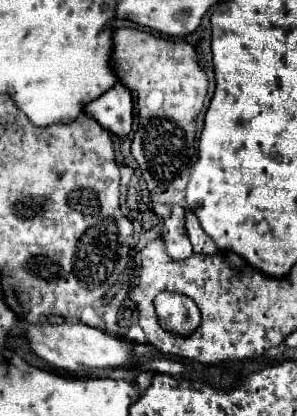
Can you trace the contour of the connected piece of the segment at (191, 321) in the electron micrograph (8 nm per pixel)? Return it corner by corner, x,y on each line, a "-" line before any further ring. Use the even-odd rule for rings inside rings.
161,292
155,298
155,310
163,330
179,336
189,336
201,324
199,308
191,298
183,294

